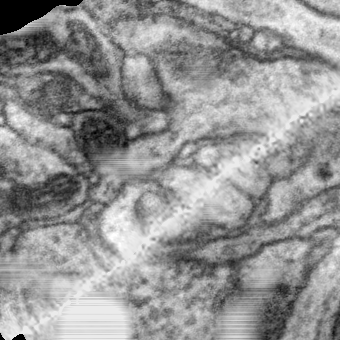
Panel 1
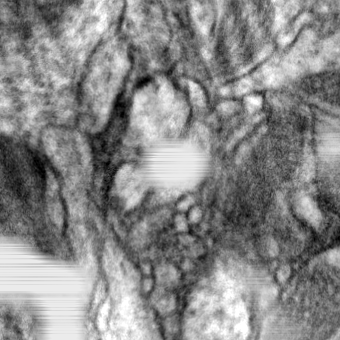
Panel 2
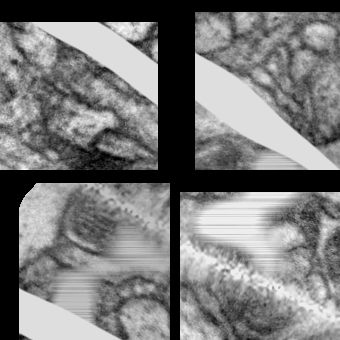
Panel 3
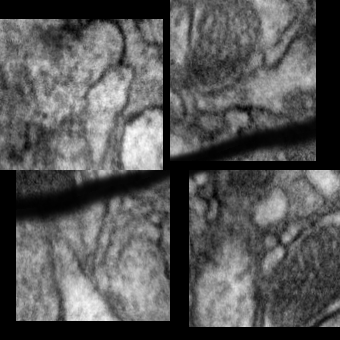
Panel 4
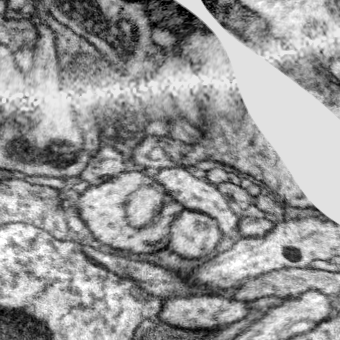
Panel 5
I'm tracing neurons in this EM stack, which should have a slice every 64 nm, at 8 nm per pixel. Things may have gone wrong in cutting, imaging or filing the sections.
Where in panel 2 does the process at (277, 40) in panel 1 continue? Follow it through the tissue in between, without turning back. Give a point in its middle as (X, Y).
(267, 296)

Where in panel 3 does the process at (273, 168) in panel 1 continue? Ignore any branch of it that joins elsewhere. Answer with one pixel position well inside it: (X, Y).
(247, 17)

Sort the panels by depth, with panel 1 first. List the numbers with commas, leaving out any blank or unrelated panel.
1, 5, 2, 4, 3

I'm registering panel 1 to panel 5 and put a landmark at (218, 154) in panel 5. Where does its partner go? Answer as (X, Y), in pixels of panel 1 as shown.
(200, 127)

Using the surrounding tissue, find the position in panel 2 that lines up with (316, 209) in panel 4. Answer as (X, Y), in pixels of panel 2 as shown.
(307, 247)

